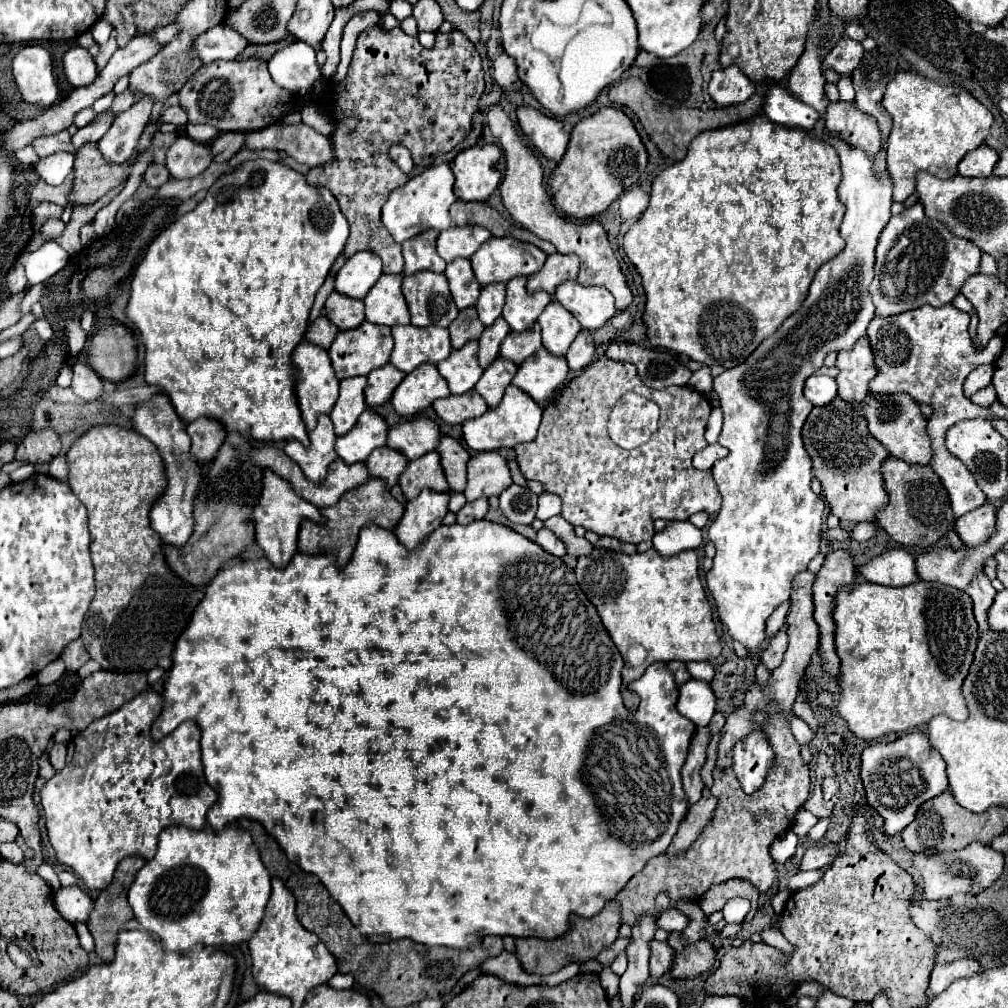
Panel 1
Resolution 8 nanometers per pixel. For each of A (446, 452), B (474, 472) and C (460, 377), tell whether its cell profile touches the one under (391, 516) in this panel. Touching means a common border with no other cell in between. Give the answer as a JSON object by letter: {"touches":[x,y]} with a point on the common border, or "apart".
{"A":"apart","B":"apart","C":"apart"}

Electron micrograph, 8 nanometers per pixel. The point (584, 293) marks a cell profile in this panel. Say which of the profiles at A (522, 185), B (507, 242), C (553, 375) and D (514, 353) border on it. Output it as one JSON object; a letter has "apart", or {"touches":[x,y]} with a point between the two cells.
{"A":{"touches":[603,287]},"B":"apart","C":"apart","D":"apart"}

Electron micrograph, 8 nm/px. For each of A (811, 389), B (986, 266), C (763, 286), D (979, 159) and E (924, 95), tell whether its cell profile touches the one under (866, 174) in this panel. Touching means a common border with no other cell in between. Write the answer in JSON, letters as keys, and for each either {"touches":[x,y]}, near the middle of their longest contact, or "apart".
{"A":{"touches":[803,392]},"B":"apart","C":{"touches":[820,267]},"D":"apart","E":{"touches":[892,185]}}

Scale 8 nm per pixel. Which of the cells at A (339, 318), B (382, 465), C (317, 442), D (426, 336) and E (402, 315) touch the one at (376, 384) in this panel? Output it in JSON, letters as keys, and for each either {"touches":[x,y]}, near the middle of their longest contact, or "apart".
{"A":"apart","B":"apart","C":"apart","D":{"touches":[397,367]},"E":"apart"}

